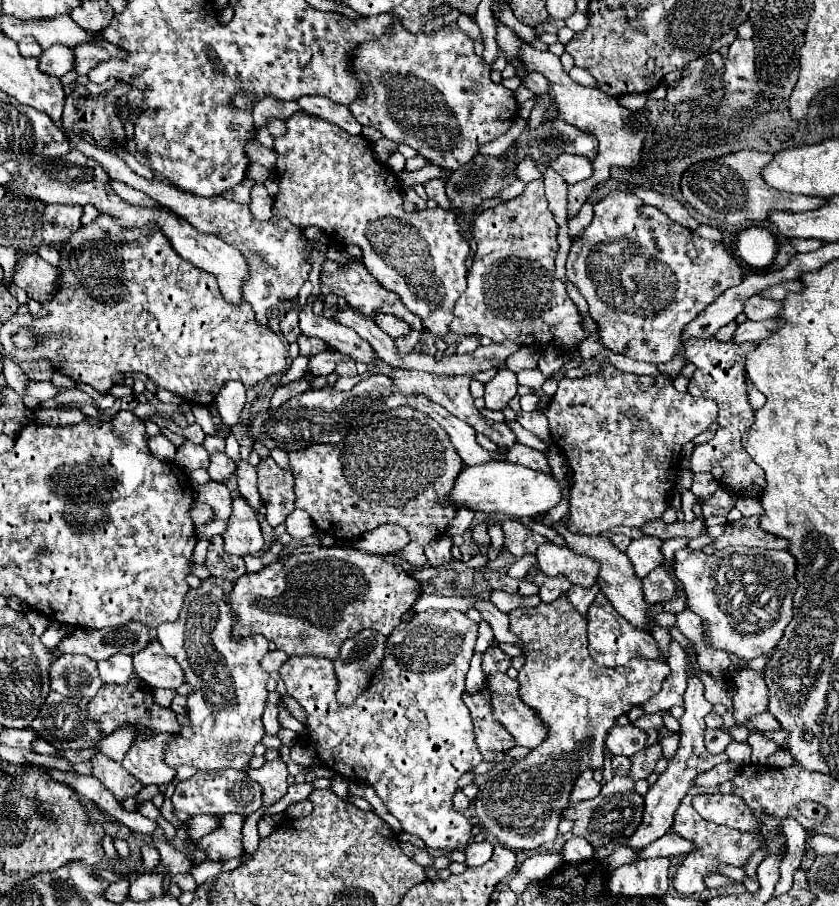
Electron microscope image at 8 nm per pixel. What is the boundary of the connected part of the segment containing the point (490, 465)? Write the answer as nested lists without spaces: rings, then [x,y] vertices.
[[[488,461],[484,465],[462,469],[454,489],[450,491],[448,501],[452,501],[456,507],[466,503],[474,511],[520,519],[520,517],[538,517],[548,513],[552,507],[560,503],[562,495],[564,495],[564,487],[554,477],[554,473],[538,473],[534,469],[526,469],[524,465],[514,465],[508,461]]]

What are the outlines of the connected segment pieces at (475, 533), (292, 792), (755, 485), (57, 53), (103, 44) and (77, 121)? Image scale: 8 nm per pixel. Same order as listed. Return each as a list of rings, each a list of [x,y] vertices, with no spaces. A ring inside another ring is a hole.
[[[482,521],[472,529],[472,541],[478,547],[488,547],[490,545],[490,535],[488,535],[488,523]]]
[[[292,783],[292,785],[290,785],[290,789],[288,789],[288,793],[286,793],[280,801],[276,801],[276,803],[266,811],[266,815],[282,813],[290,803],[304,801],[304,799],[310,795],[310,791],[312,791],[312,789],[314,789],[314,787],[312,787],[310,783]]]
[[[690,337],[684,343],[684,357],[686,361],[696,365],[694,377],[690,379],[688,393],[694,397],[706,397],[716,401],[718,405],[718,429],[716,435],[698,445],[692,453],[690,467],[694,473],[708,471],[714,475],[714,479],[722,485],[730,485],[736,495],[740,497],[760,497],[762,487],[766,485],[762,467],[758,467],[752,457],[746,453],[742,445],[742,433],[754,423],[754,411],[748,403],[748,391],[746,391],[746,355],[756,349],[756,343],[734,343],[726,341],[720,343],[716,337],[710,339],[698,339]]]
[[[54,45],[42,53],[38,63],[40,63],[42,73],[54,75],[60,79],[68,71],[74,69],[74,51],[70,47],[64,47],[64,45]]]
[[[98,41],[98,43],[84,43],[78,45],[76,49],[76,73],[78,75],[88,75],[94,65],[108,61],[110,57],[126,57],[124,49],[118,49],[116,45],[110,45],[108,41]]]
[[[118,81],[114,89],[100,95],[92,95],[84,85],[76,85],[76,89],[66,97],[62,125],[68,131],[76,131],[76,133],[88,131],[100,147],[120,147],[126,139],[124,139],[124,125],[116,115],[116,105],[118,105],[118,97],[122,97],[128,91],[130,91],[130,85],[126,85],[124,81]]]

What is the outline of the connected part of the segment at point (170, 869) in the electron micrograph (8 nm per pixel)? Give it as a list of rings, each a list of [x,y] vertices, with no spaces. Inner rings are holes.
[[[156,827],[152,833],[152,843],[154,847],[160,851],[160,863],[162,863],[162,871],[168,875],[176,875],[176,873],[190,873],[192,871],[192,863],[190,859],[186,859],[186,855],[182,855],[174,843],[170,843],[162,831],[162,827]]]

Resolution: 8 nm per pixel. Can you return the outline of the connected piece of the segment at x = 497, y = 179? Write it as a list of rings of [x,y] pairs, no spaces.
[[[478,155],[478,157],[474,157],[474,161],[470,161],[470,165],[462,165],[462,169],[456,169],[454,173],[448,175],[446,195],[450,199],[450,209],[458,215],[458,225],[460,225],[462,237],[466,241],[472,239],[472,221],[474,221],[476,211],[482,205],[482,201],[500,195],[504,187],[518,181],[516,169],[510,169],[510,177],[506,177],[506,181],[502,181],[502,173],[506,173],[506,169],[502,165],[502,155],[498,155],[498,157],[494,157],[494,155],[492,157],[490,155],[488,157]]]

